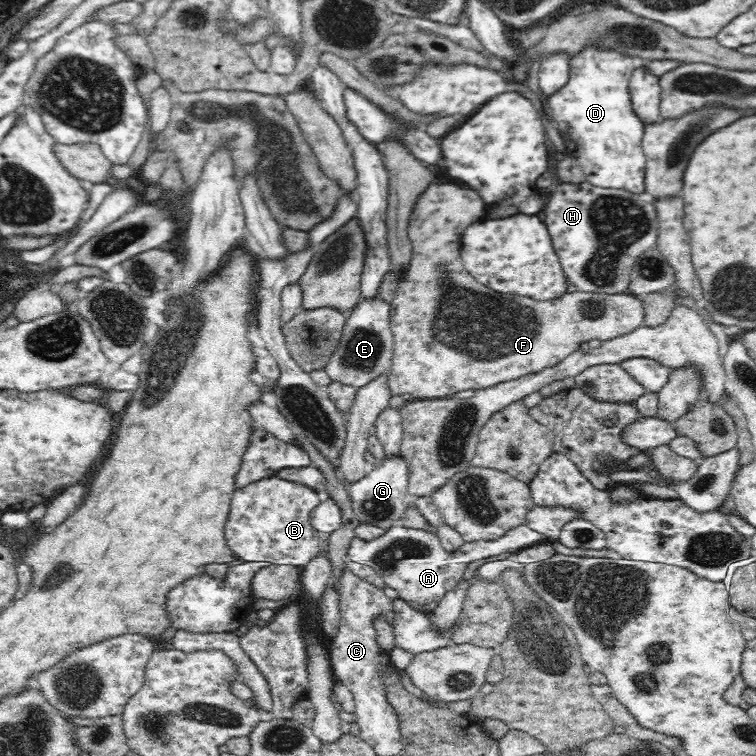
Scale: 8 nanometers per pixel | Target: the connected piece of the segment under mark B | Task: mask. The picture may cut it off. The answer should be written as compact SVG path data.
M268 477L236 489L225 524L227 545L239 562L305 567L324 552L325 535L342 526L336 501L322 501L317 490L300 483Z

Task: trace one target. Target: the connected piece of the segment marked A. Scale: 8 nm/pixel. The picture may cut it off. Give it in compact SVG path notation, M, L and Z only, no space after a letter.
M393 525L380 538L365 541L354 537L349 544L348 560L371 567L383 577L386 584L398 592L401 600L405 600L418 612L432 612L444 595L460 584L462 575L468 565L483 558L498 558L501 554L512 554L519 550L544 543L544 535L532 530L528 525L510 529L497 539L489 541L465 541L454 552L445 549L436 533L424 528L406 528L402 525Z

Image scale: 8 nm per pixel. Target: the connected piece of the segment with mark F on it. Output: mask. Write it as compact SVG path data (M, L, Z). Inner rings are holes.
M436 181L431 183L416 202L414 211L409 219L407 233L413 247L413 256L408 268L405 270L403 279L397 288L394 298L391 302L390 310L390 328L393 334L393 357L392 368L386 376L386 383L390 389L390 396L400 396L402 394L411 394L414 400L417 399L444 399L450 398L462 390L480 390L490 388L499 382L506 382L509 379L517 379L521 376L536 374L543 371L545 368L553 367L560 364L567 356L570 356L574 351L578 351L583 343L589 340L609 341L619 336L624 336L632 332L638 327L644 326L646 320L646 309L644 303L641 302L638 295L628 293L620 294L602 294L591 292L570 292L564 293L562 296L552 301L534 300L528 297L519 297L513 294L504 295L499 292L494 292L491 288L484 284L480 284L468 271L465 270L464 262L461 260L461 237L464 229L470 226L472 222L480 220L480 216L486 212L484 204L480 204L480 196L476 196L476 192L472 192L470 188L462 188L456 184L436 184Z

